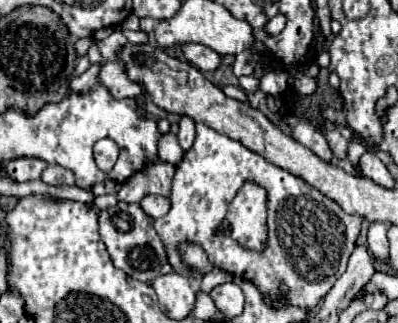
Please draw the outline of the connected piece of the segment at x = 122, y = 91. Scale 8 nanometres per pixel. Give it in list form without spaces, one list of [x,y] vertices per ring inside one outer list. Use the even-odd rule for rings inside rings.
[[[105,62],[99,72],[99,82],[105,84],[115,98],[137,98],[145,94],[145,86],[139,82],[131,82],[127,78],[127,70],[119,62]]]

